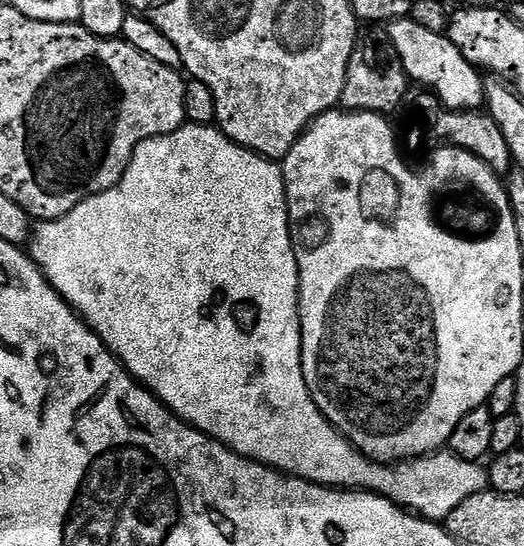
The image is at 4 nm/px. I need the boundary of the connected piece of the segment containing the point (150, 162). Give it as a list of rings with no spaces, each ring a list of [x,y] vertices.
[[[189,123],[181,127],[178,131],[172,131],[166,135],[156,135],[147,141],[143,141],[135,149],[133,159],[127,165],[127,169],[123,173],[123,177],[114,187],[107,189],[98,195],[87,197],[79,205],[75,205],[75,209],[71,209],[71,213],[67,213],[58,219],[50,219],[42,222],[41,227],[32,232],[31,242],[28,244],[27,251],[34,263],[45,273],[45,279],[54,289],[65,298],[65,302],[81,316],[88,327],[96,333],[101,340],[107,345],[107,349],[116,359],[121,362],[126,371],[148,391],[152,391],[157,396],[157,400],[163,406],[169,408],[173,414],[178,415],[183,423],[190,423],[195,429],[199,429],[205,435],[210,435],[215,441],[219,441],[225,447],[230,447],[237,455],[242,455],[245,459],[254,459],[257,463],[264,463],[266,467],[271,467],[275,471],[282,472],[287,475],[294,476],[299,479],[305,479],[309,483],[317,483],[321,487],[332,487],[334,489],[356,489],[359,491],[372,491],[375,495],[382,495],[384,499],[389,499],[396,503],[398,507],[404,507],[406,511],[430,521],[444,521],[446,517],[458,505],[463,505],[463,501],[467,501],[467,497],[475,497],[475,493],[486,490],[489,487],[489,472],[480,462],[472,463],[463,457],[452,453],[434,453],[431,455],[420,455],[418,459],[406,459],[396,465],[387,463],[377,463],[374,459],[369,459],[353,446],[341,432],[336,431],[328,421],[323,417],[321,410],[315,405],[315,401],[311,397],[311,393],[307,389],[307,381],[303,377],[303,365],[301,364],[301,307],[297,303],[297,290],[299,289],[299,265],[295,257],[295,249],[291,241],[291,233],[289,232],[289,206],[287,205],[287,197],[285,196],[285,173],[284,170],[274,160],[264,159],[262,155],[256,155],[254,151],[248,151],[246,147],[240,147],[237,143],[231,142],[225,134],[213,125],[202,125],[199,123]]]

